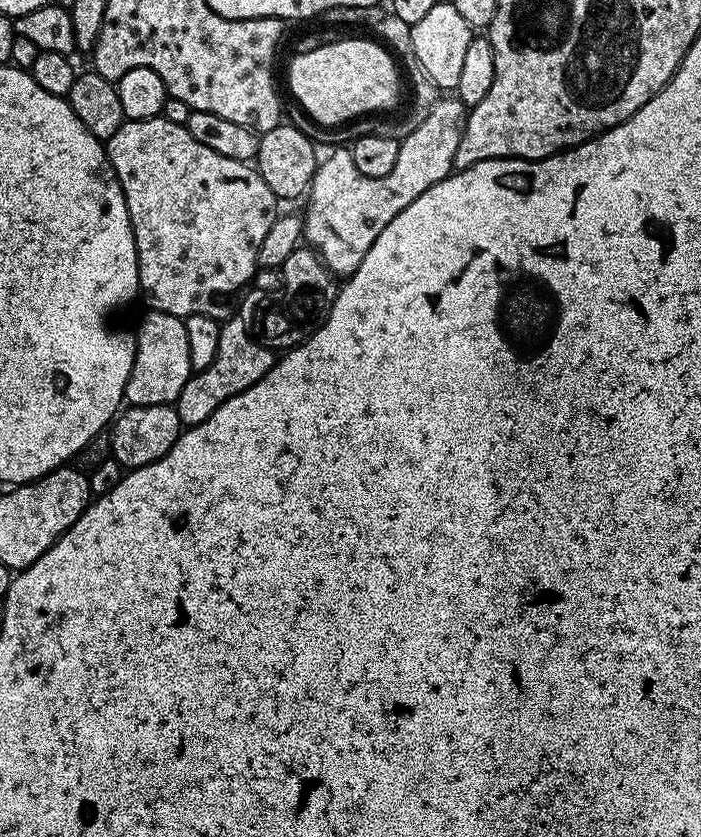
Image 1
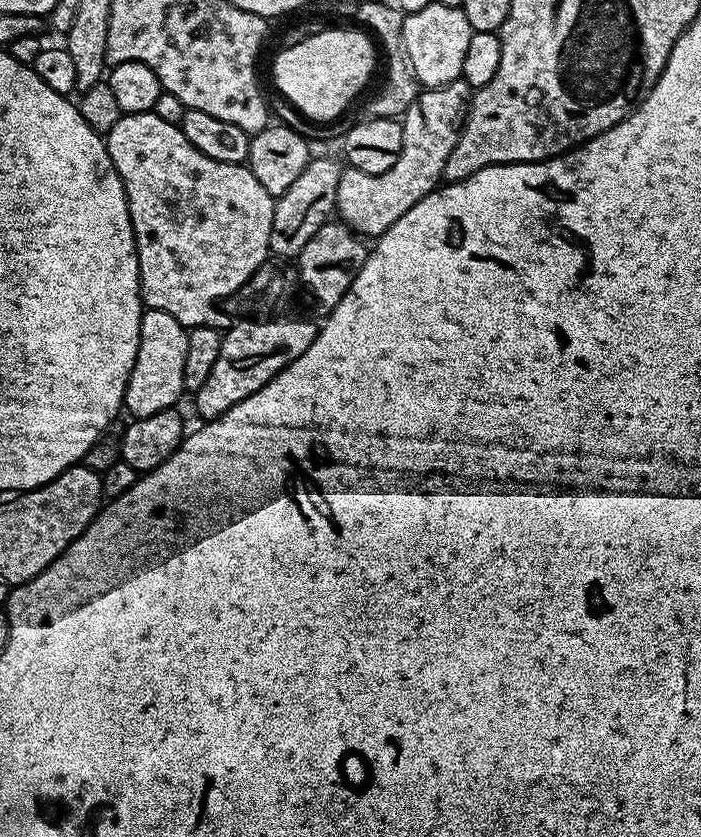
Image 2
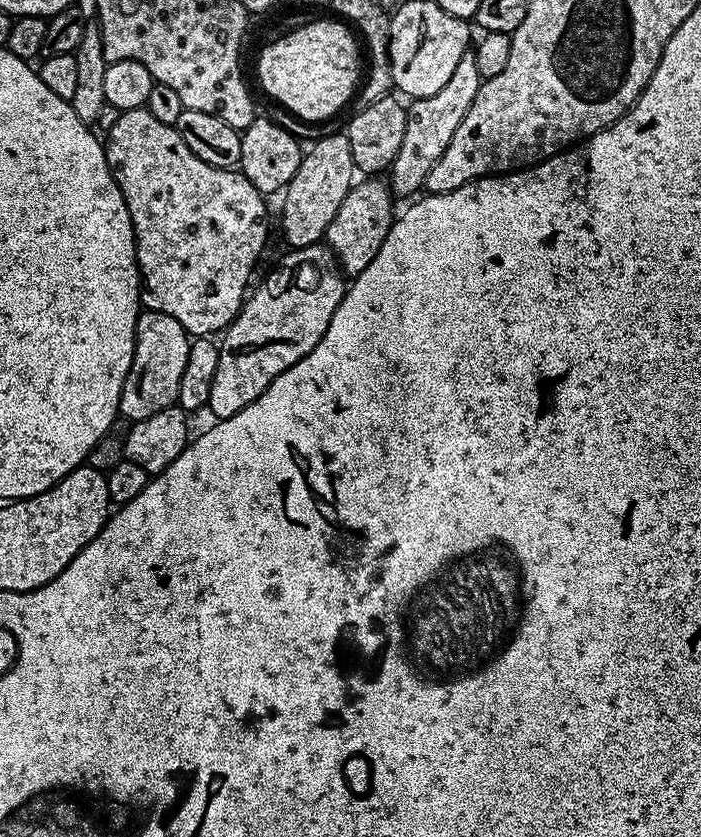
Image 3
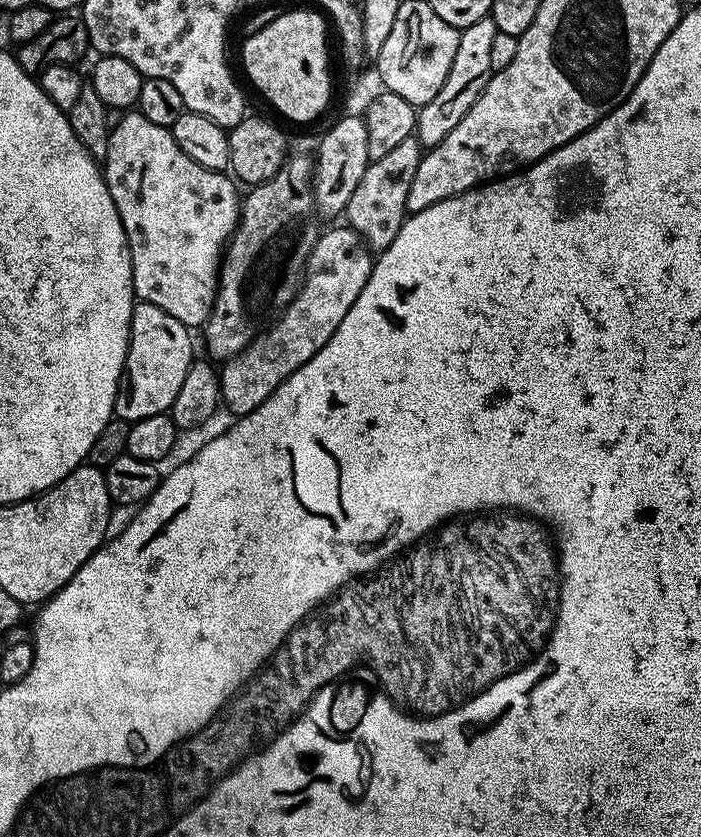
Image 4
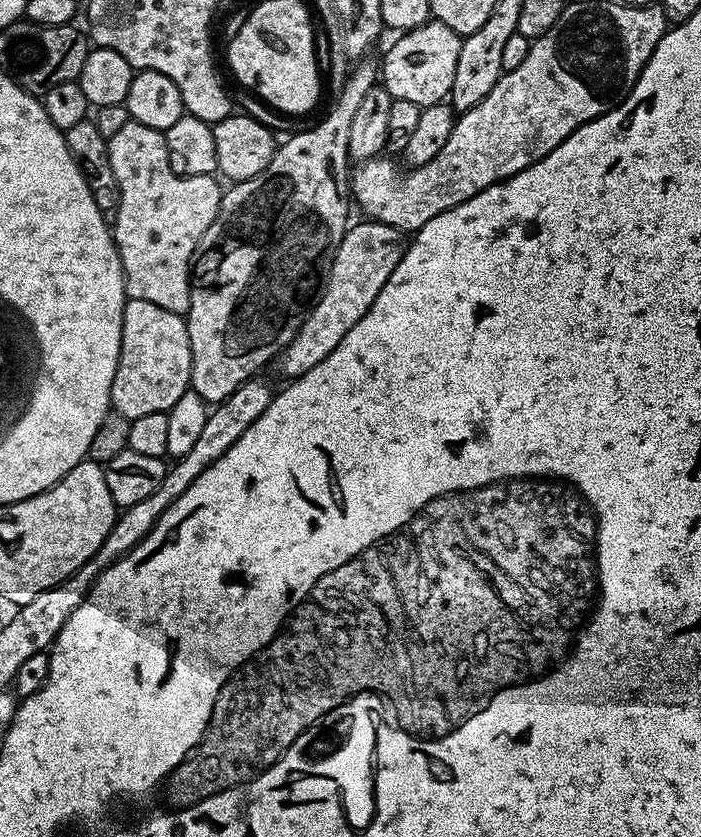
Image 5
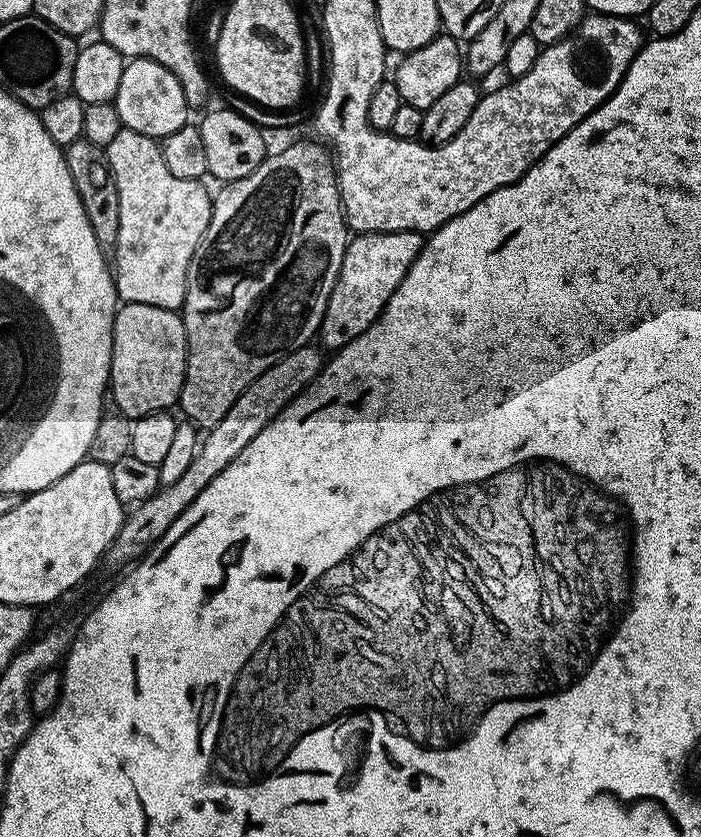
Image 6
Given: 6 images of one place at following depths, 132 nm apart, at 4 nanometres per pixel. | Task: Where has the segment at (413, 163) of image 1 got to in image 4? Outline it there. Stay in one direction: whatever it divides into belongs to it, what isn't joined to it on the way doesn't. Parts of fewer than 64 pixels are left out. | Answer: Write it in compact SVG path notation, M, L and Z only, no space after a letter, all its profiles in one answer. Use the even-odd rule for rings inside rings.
M491 15L484 16L461 31L458 50L454 54L450 74L446 74L446 82L442 82L442 90L438 90L438 94L434 94L430 102L419 105L416 114L415 135L425 145L431 146L442 142L442 138L446 138L446 134L450 134L450 130L454 130L454 126L458 126L458 122L462 122L462 118L470 114L470 106L474 106L482 90L486 90L493 74L490 66L490 50L493 49L496 33L496 24L492 21Z

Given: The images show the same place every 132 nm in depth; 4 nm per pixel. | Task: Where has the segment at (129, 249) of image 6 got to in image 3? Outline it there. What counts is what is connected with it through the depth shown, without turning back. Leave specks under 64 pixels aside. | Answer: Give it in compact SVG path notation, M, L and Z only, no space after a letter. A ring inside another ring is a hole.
M147 107L135 108L129 112L120 113L120 117L113 128L106 132L104 153L108 159L112 176L122 190L124 201L130 210L130 218L134 226L134 234L136 235L136 264L140 267L140 278L142 281L140 290L141 305L149 312L170 314L170 318L174 318L174 322L178 322L187 330L189 337L208 338L216 334L212 332L217 332L217 334L223 333L228 325L236 319L240 312L240 307L244 305L246 293L250 288L248 279L251 278L252 271L255 270L256 263L259 262L260 255L263 254L264 247L268 244L268 208L264 205L264 200L266 200L265 193L259 192L247 180L243 172L239 170L215 168L206 162L202 162L202 158L198 158L198 154L194 154L194 150L190 150L190 146L186 146L186 142L182 142L178 130L171 124L158 122L158 118L154 118L154 114L150 114Z

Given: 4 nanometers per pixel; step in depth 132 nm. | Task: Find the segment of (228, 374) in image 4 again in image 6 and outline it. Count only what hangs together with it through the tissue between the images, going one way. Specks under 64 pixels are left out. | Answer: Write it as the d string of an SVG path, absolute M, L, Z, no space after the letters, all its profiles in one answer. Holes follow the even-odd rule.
M361 232L349 239L342 270L320 323L318 340L325 349L345 348L380 317L386 302L390 302L394 290L398 290L402 278L406 278L410 266L424 249L424 241L425 237L418 232Z

